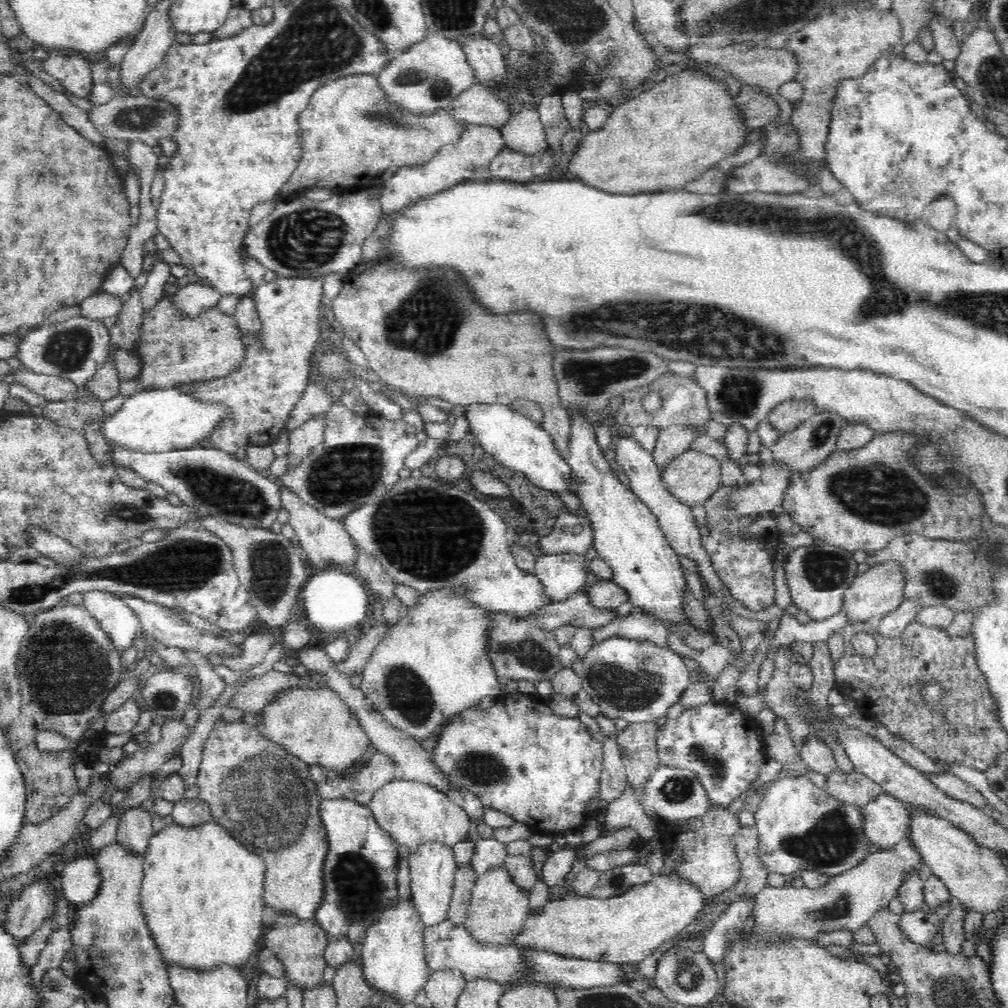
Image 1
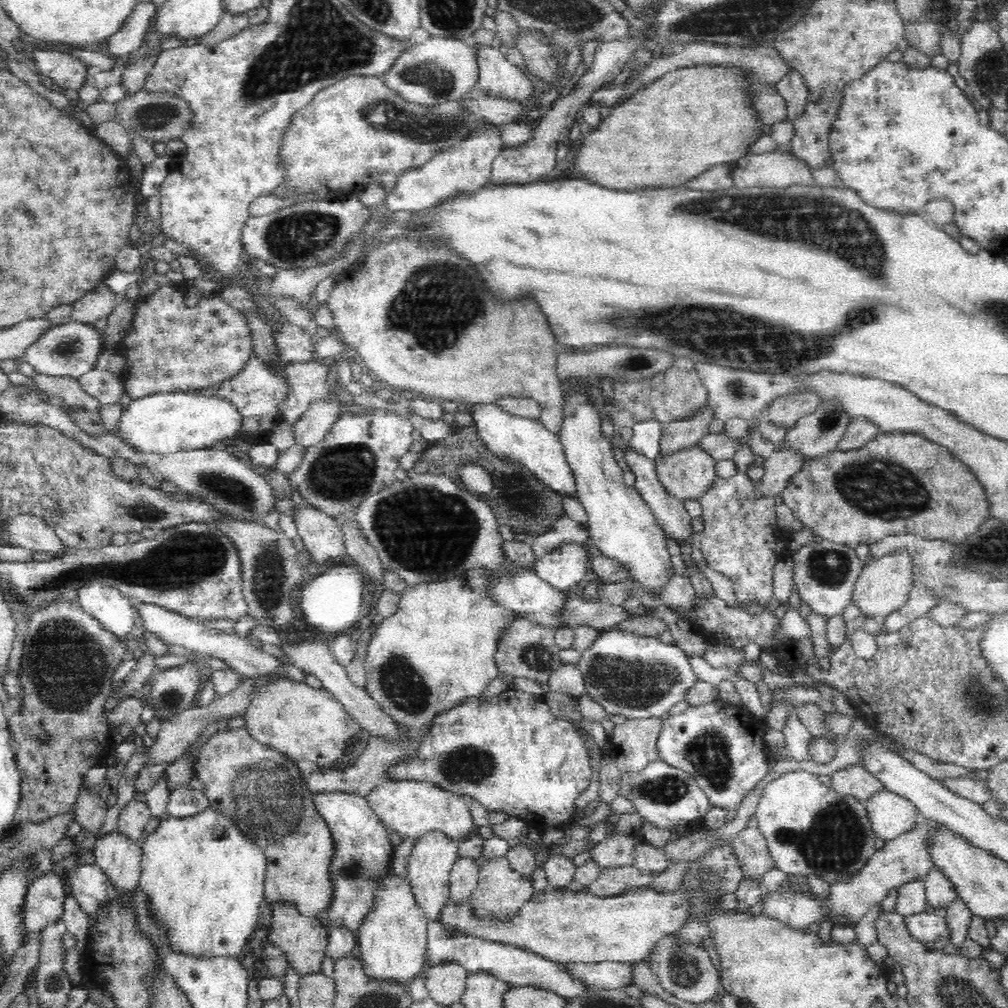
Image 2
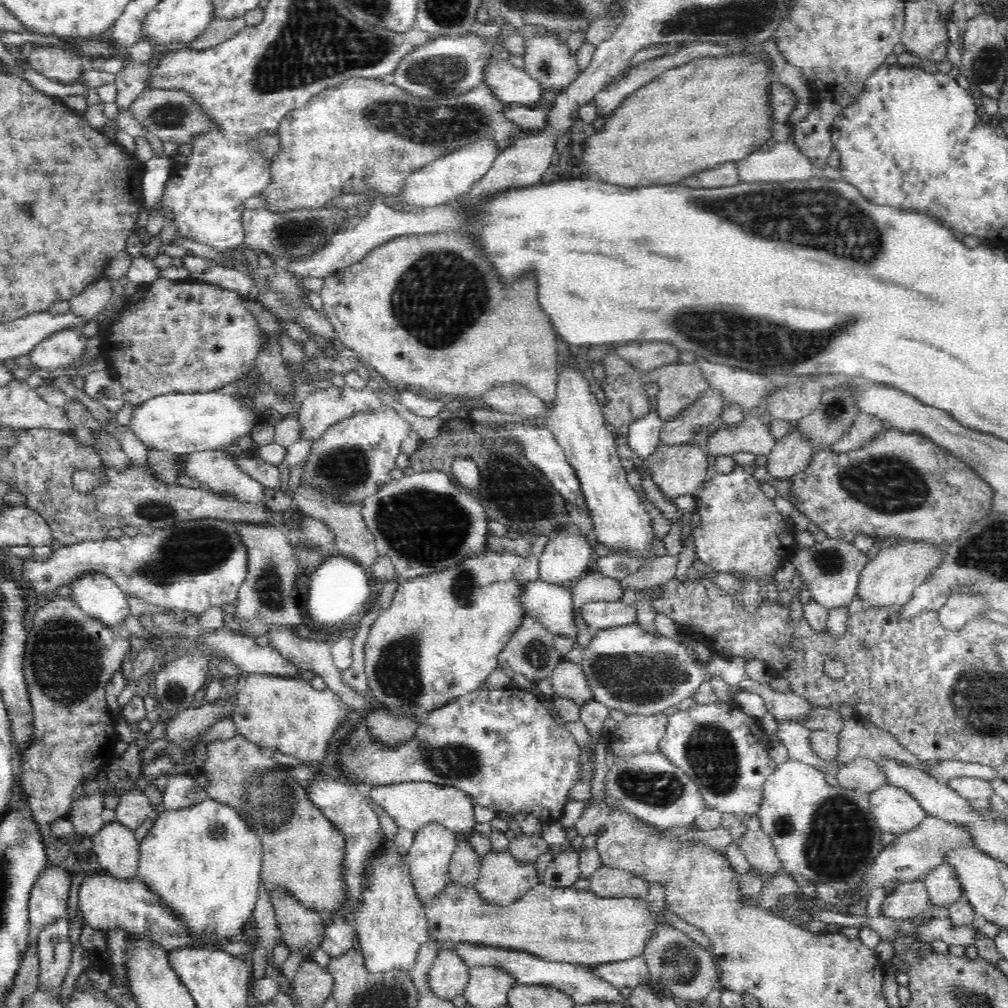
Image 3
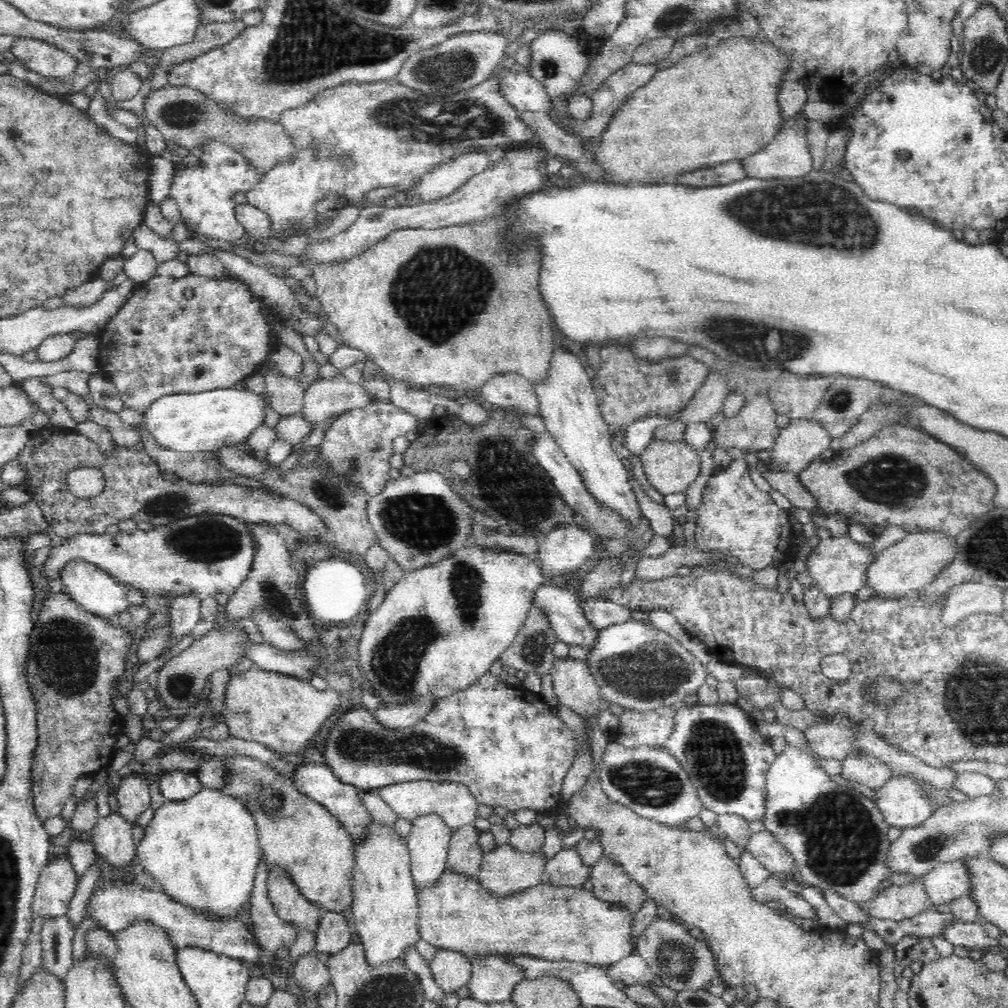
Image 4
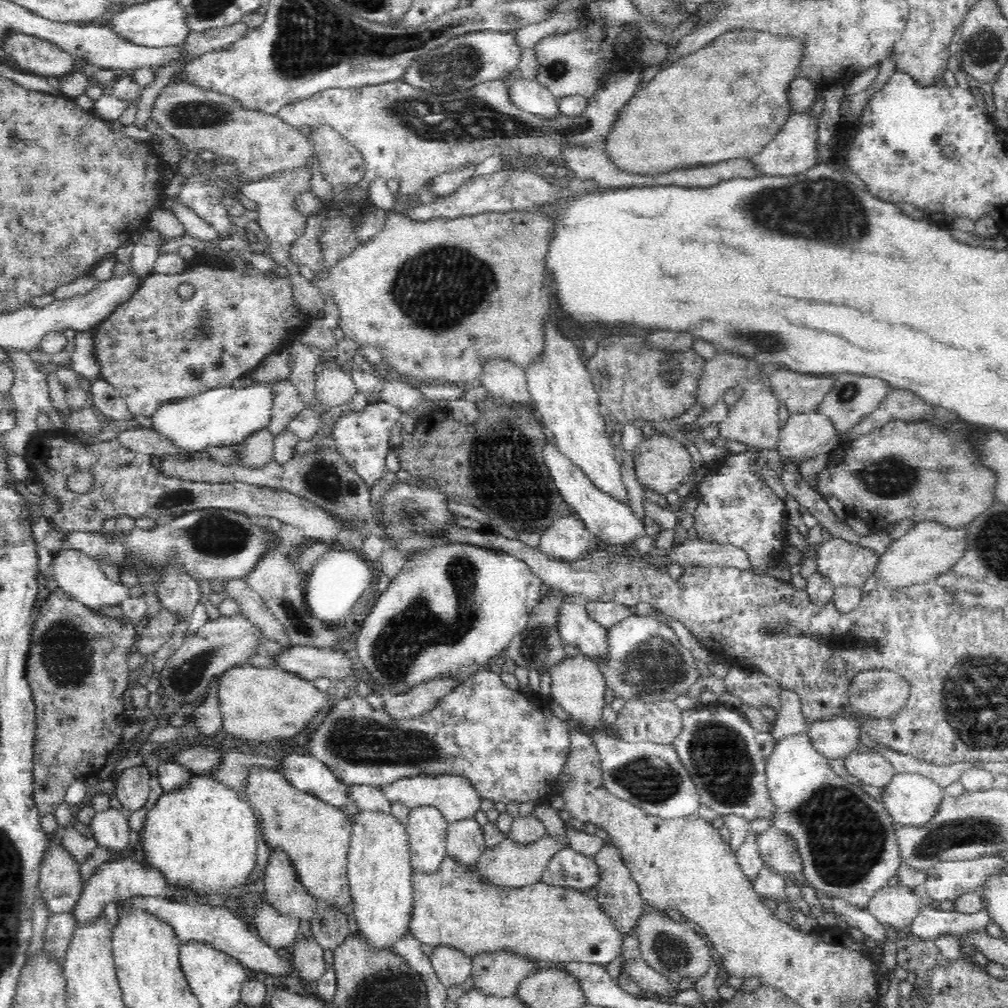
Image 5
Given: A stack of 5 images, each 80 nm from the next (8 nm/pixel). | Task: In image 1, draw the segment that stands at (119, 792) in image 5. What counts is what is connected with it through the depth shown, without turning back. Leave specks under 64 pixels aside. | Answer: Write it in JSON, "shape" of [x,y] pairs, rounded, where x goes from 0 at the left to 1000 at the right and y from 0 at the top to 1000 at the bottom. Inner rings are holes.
{"shape":[[[141,799],[129,801],[118,811],[116,834],[130,845],[145,847],[146,835],[154,825],[151,822],[151,807]]]}

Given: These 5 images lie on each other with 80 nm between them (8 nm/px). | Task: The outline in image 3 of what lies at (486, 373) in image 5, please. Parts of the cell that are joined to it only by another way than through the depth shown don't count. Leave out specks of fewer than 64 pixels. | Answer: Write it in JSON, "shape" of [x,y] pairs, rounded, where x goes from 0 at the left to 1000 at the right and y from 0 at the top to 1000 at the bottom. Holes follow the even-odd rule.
{"shape":[[[498,380],[485,385],[478,396],[488,406],[501,410],[514,410],[520,414],[541,411],[540,398],[522,382]]]}

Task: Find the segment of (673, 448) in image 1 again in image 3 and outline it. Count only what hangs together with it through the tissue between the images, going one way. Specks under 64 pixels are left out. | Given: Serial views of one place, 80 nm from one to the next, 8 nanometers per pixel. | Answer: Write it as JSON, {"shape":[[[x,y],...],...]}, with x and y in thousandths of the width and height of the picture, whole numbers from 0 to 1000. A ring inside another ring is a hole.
{"shape":[[[703,382],[672,414],[660,418],[654,431],[655,439],[665,442],[684,439],[689,425],[700,425],[708,417],[715,415],[717,404],[716,386]]]}

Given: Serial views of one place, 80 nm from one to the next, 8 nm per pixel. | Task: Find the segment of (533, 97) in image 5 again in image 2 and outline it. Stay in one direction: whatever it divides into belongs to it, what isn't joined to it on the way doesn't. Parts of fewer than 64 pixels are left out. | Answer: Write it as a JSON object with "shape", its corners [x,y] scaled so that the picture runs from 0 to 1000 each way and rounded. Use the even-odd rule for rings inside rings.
{"shape":[[[486,46],[476,47],[474,52],[476,64],[474,85],[484,95],[498,99],[516,99],[527,101],[532,93],[530,81],[523,75],[519,66],[511,65],[501,57],[500,49]]]}

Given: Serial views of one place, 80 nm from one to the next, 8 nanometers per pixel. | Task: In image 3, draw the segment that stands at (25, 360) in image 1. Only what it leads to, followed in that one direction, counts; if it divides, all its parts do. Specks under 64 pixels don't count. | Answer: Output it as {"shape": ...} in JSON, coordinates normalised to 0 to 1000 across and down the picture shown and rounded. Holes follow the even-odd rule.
{"shape":[[[79,325],[52,331],[30,349],[32,361],[48,369],[60,365],[77,367],[75,355],[80,354],[85,336],[88,334],[84,333]]]}

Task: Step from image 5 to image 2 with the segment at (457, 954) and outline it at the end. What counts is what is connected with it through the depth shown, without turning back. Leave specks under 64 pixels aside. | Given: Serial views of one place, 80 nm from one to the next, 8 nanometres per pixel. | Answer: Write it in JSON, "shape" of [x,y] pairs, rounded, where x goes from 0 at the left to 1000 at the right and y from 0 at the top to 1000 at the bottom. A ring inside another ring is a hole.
{"shape":[[[439,951],[423,964],[423,980],[431,993],[447,998],[457,992],[464,967],[462,959],[452,951]]]}

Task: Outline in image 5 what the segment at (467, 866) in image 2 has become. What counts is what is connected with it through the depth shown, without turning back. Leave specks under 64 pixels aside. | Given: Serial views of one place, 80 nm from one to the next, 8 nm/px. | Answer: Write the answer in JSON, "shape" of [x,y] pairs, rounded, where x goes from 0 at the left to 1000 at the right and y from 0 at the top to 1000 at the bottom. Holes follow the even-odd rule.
{"shape":[[[457,812],[443,817],[443,847],[455,856],[474,857],[482,843],[479,820],[471,812]]]}

